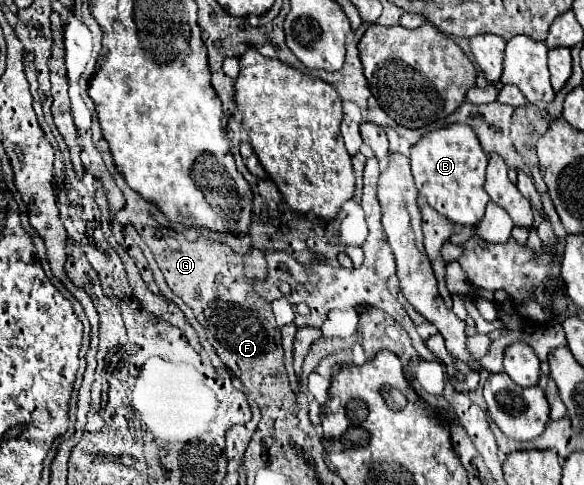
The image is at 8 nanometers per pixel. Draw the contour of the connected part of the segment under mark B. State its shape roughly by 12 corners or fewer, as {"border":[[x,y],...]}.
{"border":[[452,123],[412,145],[420,197],[458,225],[490,201],[488,153]]}

